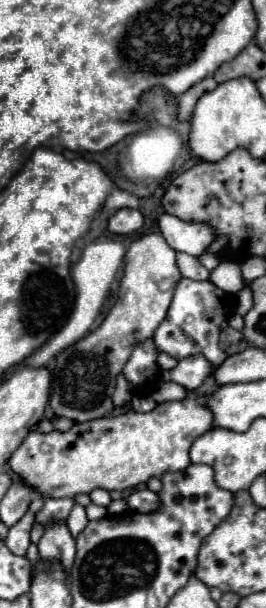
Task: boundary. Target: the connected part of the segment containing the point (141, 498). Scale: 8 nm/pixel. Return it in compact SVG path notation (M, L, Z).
M148 488L132 492L126 502L128 508L136 512L156 512L156 508L160 508L160 496Z

